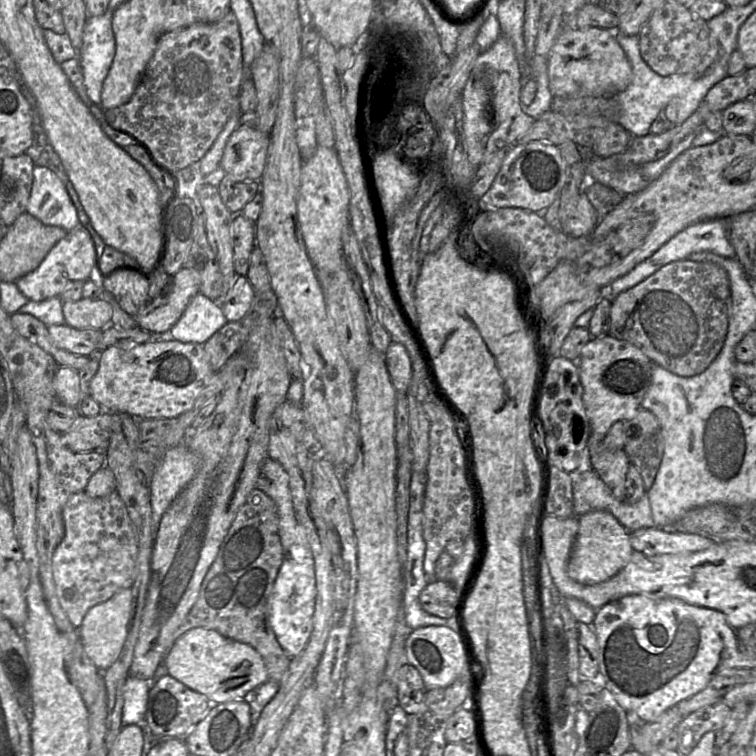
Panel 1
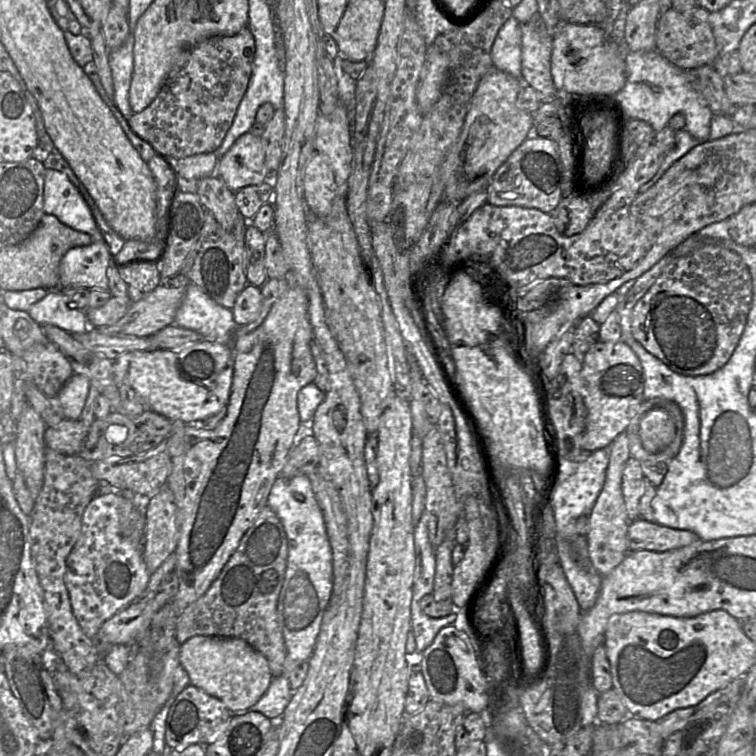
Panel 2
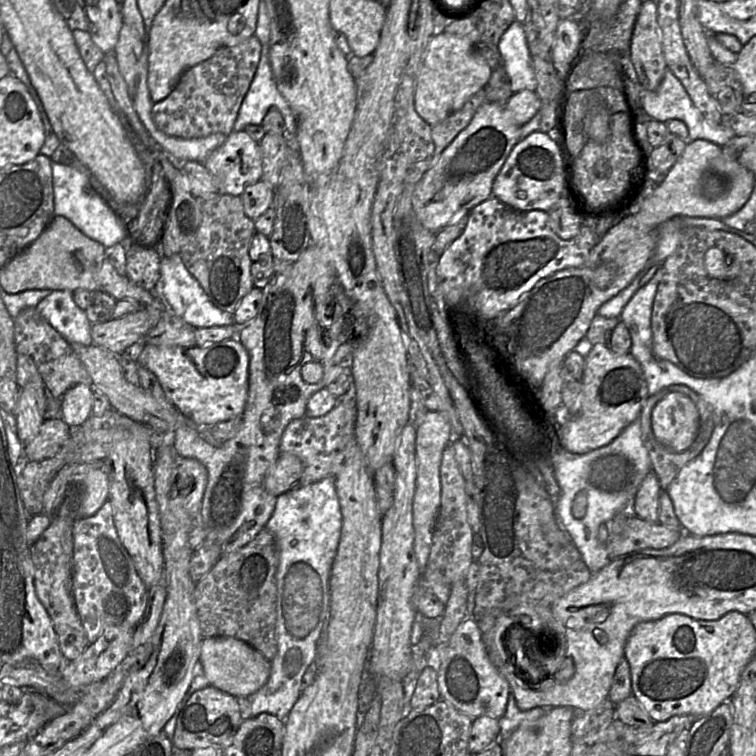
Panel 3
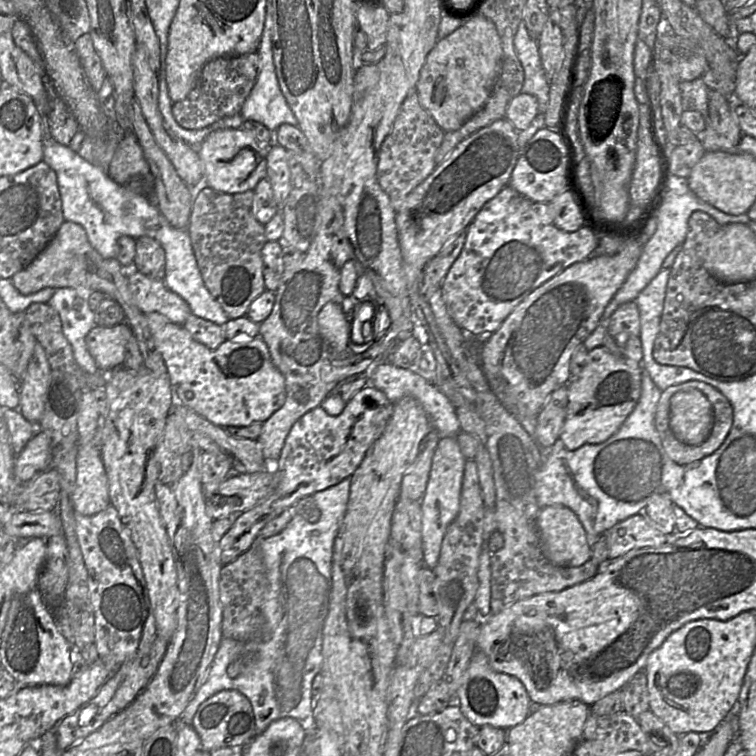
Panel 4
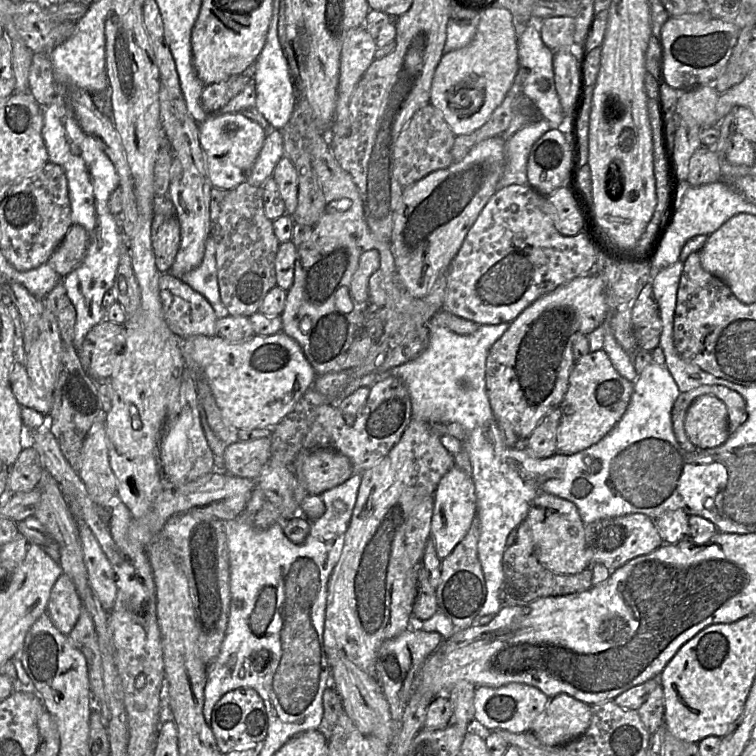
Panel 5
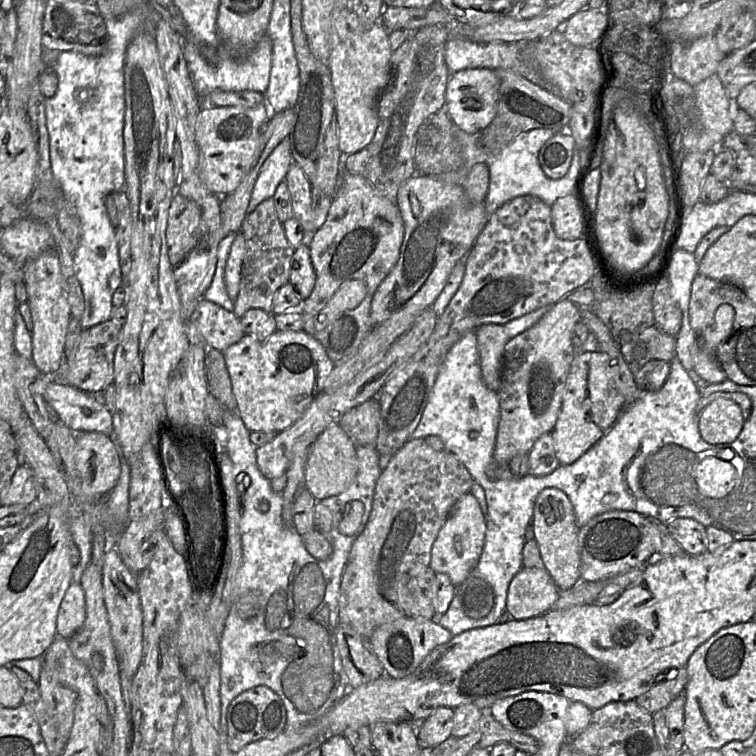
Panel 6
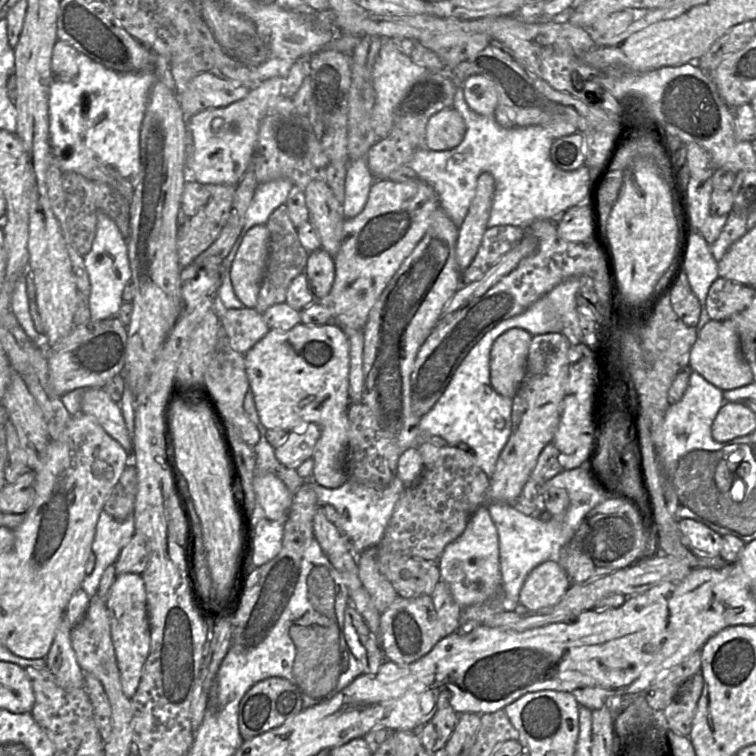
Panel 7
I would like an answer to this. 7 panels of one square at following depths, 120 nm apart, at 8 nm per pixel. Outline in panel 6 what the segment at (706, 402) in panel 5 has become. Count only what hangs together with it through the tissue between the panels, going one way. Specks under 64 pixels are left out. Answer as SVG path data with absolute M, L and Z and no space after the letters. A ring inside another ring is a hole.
M717 398L696 412L700 436L711 445L733 442L745 423L738 404L724 398Z

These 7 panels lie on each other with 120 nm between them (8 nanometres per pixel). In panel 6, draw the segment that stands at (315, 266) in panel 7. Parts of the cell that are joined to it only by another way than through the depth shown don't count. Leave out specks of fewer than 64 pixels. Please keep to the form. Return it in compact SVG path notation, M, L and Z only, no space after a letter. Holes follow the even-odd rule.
M301 245L295 248L289 276L289 283L301 299L310 296L316 282L316 274L311 262L309 248Z

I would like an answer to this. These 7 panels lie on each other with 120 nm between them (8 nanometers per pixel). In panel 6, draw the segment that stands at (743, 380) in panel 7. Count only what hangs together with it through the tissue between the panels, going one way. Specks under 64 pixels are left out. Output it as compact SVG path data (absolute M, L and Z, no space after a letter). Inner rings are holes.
M729 305L721 306L711 325L692 345L693 370L705 381L721 383L728 380L716 358L717 347L731 333L734 324L734 310Z

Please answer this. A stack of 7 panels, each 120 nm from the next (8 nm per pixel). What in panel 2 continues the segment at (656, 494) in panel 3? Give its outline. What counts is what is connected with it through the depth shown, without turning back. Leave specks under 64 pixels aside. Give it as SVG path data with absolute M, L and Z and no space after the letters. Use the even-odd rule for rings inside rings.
M630 457L622 474L622 493L631 520L640 518L639 502L644 492L644 474L639 461Z

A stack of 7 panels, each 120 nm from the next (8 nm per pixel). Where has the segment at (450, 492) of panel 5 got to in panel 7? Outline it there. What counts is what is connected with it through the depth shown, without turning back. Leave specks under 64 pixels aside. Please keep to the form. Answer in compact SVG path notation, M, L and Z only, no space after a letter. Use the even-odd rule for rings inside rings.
M486 505L479 506L471 516L464 532L448 544L436 562L457 604L463 608L489 602L501 593L501 573L498 535Z

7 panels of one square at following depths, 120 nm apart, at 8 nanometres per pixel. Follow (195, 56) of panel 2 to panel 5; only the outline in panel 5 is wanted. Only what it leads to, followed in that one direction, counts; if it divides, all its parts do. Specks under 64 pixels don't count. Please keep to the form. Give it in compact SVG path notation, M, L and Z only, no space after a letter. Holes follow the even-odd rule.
M253 64L240 74L206 86L201 94L201 105L204 111L211 115L221 110L253 80L255 71L256 66Z

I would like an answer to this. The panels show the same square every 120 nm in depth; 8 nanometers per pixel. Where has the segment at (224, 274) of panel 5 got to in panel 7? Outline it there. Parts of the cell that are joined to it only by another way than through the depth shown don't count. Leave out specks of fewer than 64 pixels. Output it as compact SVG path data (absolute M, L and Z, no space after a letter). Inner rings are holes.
M284 204L272 212L265 226L269 231L268 255L264 277L254 308L261 314L274 305L285 303L287 289L298 275L304 273L309 254L302 246L297 228L293 225Z

